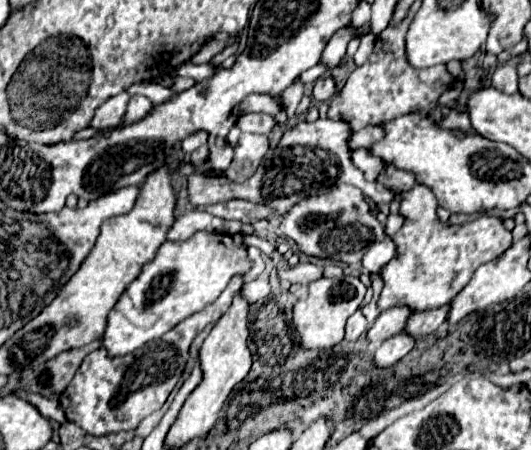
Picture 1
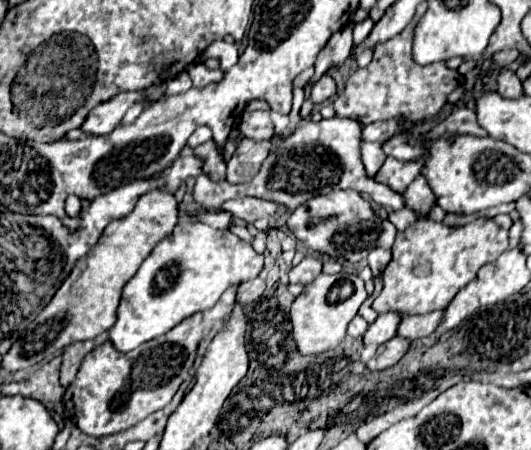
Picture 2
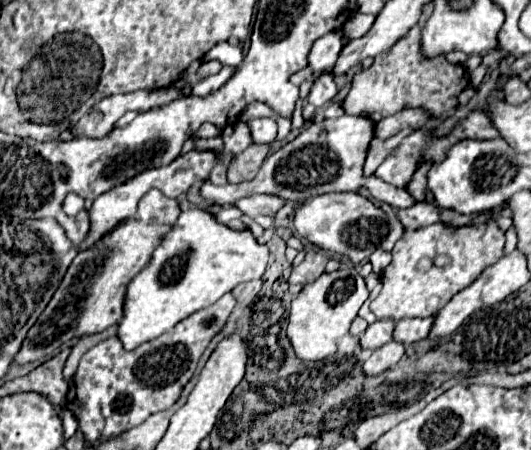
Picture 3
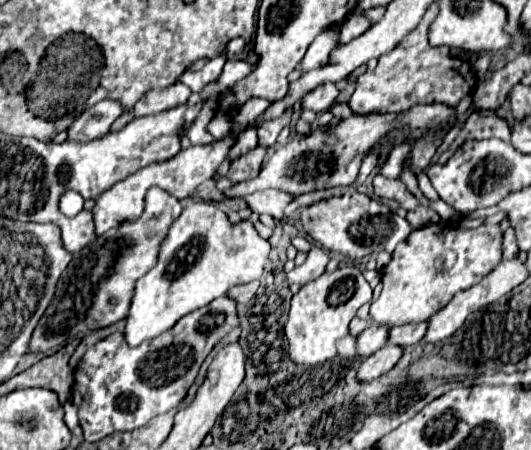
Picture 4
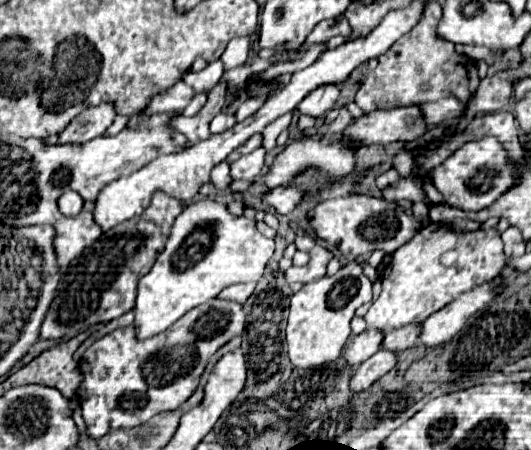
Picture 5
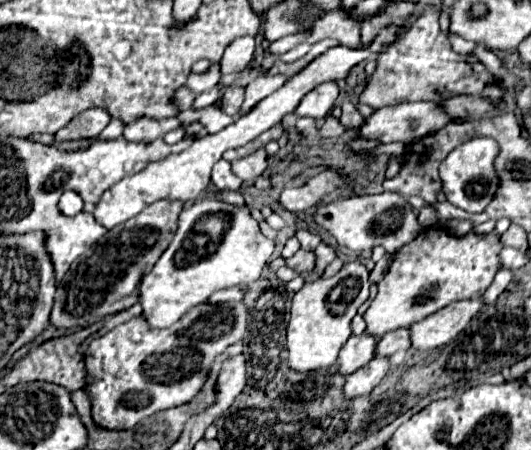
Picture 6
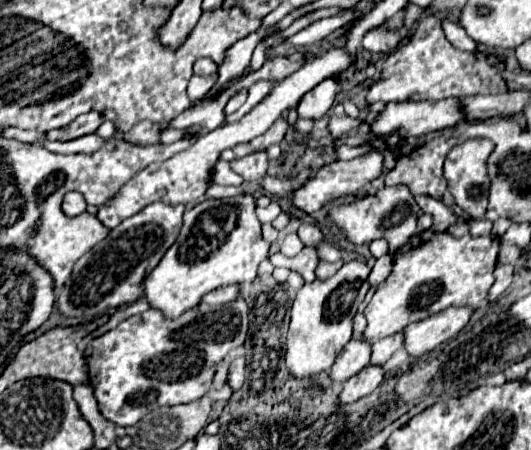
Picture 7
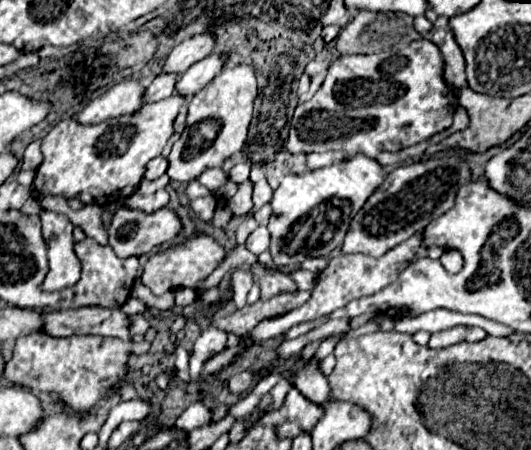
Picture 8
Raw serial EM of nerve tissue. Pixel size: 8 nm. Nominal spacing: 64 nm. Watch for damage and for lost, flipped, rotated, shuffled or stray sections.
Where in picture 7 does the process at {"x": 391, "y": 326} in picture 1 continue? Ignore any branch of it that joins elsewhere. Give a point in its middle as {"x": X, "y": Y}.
{"x": 356, "y": 355}

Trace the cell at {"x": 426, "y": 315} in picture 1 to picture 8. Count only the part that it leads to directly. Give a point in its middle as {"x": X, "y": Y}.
{"x": 161, "y": 87}

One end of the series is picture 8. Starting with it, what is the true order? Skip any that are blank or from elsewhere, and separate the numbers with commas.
8, 7, 6, 5, 4, 3, 2, 1

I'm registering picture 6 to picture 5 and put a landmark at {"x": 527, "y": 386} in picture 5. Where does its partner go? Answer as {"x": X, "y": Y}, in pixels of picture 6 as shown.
{"x": 527, "y": 386}

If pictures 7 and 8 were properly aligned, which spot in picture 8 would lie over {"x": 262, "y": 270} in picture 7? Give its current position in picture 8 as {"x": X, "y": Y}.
{"x": 273, "y": 180}

